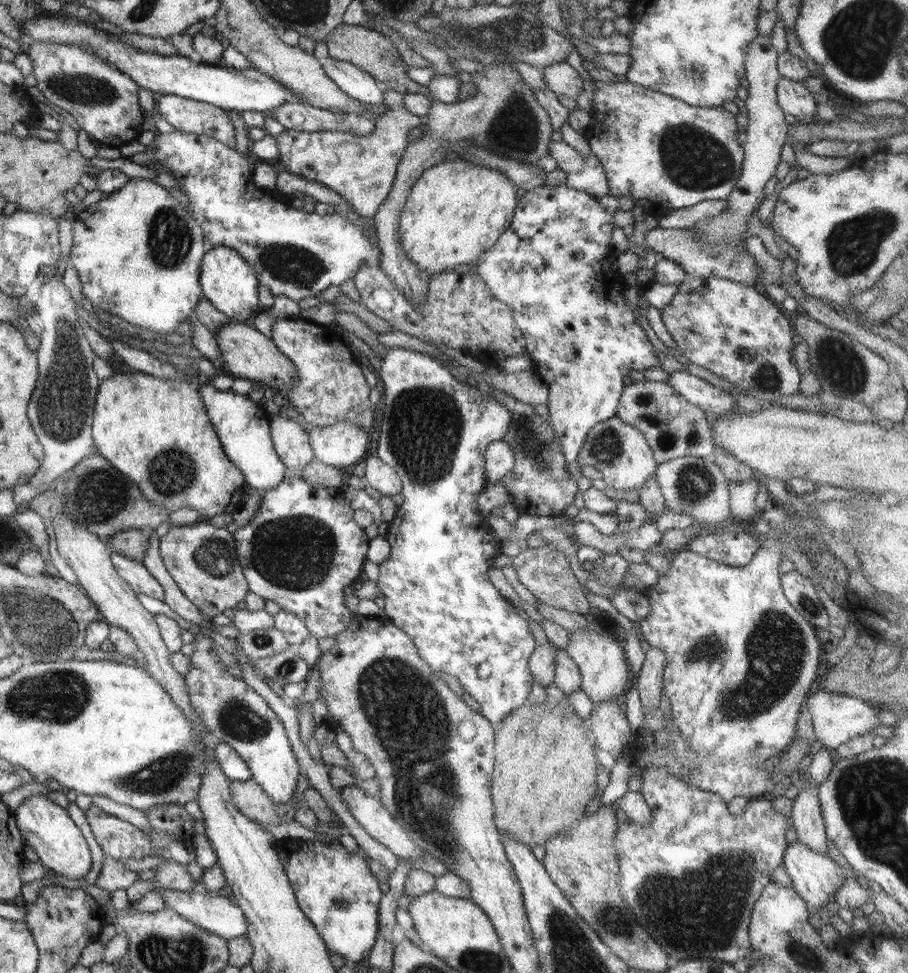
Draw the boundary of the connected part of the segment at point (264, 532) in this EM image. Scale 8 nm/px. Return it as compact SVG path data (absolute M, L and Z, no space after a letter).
M286 476L278 486L272 487L264 493L258 512L256 512L252 521L243 528L238 528L233 535L238 562L240 562L242 566L249 592L258 594L258 596L261 596L266 601L272 600L276 602L276 604L279 604L282 609L295 614L300 620L304 621L311 635L318 639L335 637L349 626L350 620L352 620L352 613L354 612L350 611L350 609L344 605L344 588L347 586L352 587L357 580L364 577L364 564L367 560L369 539L365 534L365 530L354 521L353 512L350 502L346 500L346 495L340 488L314 487L311 483L300 478L300 476Z

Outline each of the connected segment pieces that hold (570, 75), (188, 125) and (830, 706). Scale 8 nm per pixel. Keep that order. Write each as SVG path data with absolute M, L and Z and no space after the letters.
M567 62L546 66L542 73L548 89L557 96L576 100L583 93L584 84L581 76Z
M162 95L156 111L178 131L205 134L226 146L236 146L236 131L222 108L174 95Z
M820 688L819 691L806 698L805 704L811 717L814 735L817 740L820 740L822 748L827 750L836 749L854 737L874 733L874 728L880 725L877 717L880 708L867 698L828 692Z

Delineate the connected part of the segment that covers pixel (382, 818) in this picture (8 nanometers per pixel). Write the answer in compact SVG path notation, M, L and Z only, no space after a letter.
M355 785L341 788L339 793L348 810L365 831L398 858L418 860L426 853L412 842L402 824L395 820L377 797Z

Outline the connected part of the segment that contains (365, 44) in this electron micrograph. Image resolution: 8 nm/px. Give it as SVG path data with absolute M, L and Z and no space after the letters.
M342 23L324 40L324 44L328 47L329 58L338 61L350 62L353 66L359 67L360 70L372 75L376 81L386 84L388 88L398 90L404 96L408 94L420 94L426 96L428 100L434 100L434 96L430 90L408 77L409 66L406 64L399 52L397 46L386 35L366 28L362 25L352 25Z

